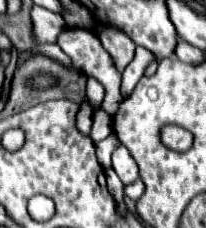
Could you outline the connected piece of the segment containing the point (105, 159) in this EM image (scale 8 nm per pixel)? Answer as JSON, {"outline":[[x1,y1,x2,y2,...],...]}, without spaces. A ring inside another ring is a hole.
{"outline":[[114,134,96,144,96,156,98,156,98,162,102,164,104,170,110,170,110,154,116,146,118,146,118,138]]}

